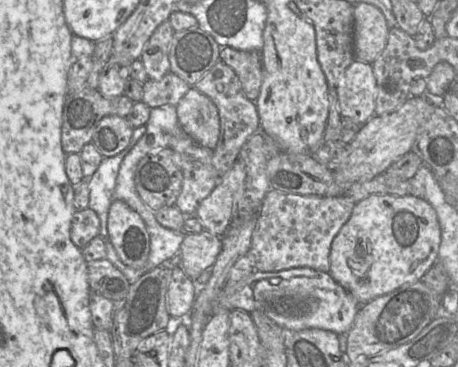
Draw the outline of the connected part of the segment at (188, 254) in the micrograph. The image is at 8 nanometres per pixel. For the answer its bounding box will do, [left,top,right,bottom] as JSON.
[178,230,221,281]

